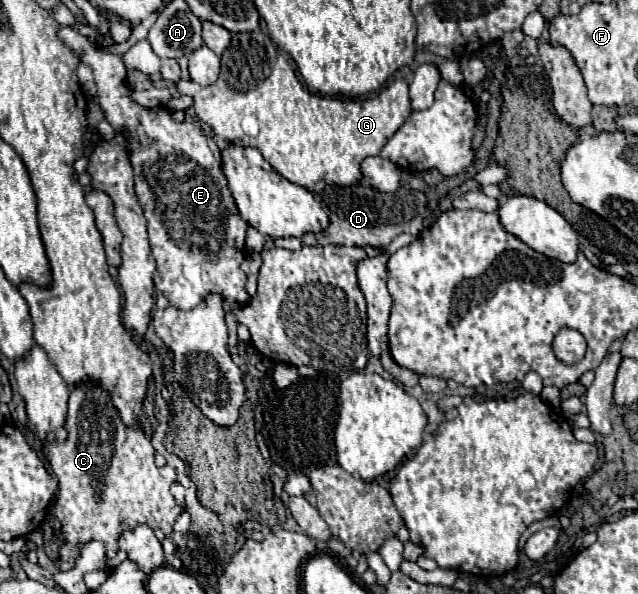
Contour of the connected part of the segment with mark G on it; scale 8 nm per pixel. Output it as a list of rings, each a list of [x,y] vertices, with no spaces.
[[[273,43],[273,63],[267,63],[267,67],[269,67],[269,73],[265,73],[265,79],[263,81],[259,81],[259,85],[253,85],[251,89],[249,89],[249,81],[247,81],[247,91],[237,91],[237,89],[229,89],[229,85],[223,81],[223,79],[219,79],[215,85],[211,85],[211,87],[199,87],[197,83],[193,83],[193,81],[185,81],[185,79],[181,79],[179,83],[177,83],[177,91],[181,93],[181,95],[191,95],[193,97],[193,107],[195,107],[195,113],[197,113],[197,117],[201,119],[201,121],[205,121],[211,129],[213,129],[213,133],[215,135],[219,135],[221,139],[225,139],[227,143],[235,143],[235,145],[241,145],[241,147],[255,147],[255,149],[259,149],[261,153],[263,153],[263,157],[265,157],[265,161],[269,161],[273,167],[275,167],[275,171],[277,173],[281,173],[285,179],[289,179],[289,181],[293,181],[293,183],[297,183],[297,185],[301,185],[301,187],[305,187],[305,189],[309,189],[309,191],[323,191],[327,185],[339,185],[339,187],[347,187],[347,185],[355,185],[355,183],[359,183],[359,179],[361,179],[361,169],[359,169],[359,165],[361,165],[361,161],[365,159],[365,157],[369,157],[369,155],[377,155],[381,149],[383,149],[383,145],[387,143],[387,139],[403,125],[403,121],[407,119],[407,115],[411,115],[411,103],[409,103],[409,93],[407,93],[407,83],[405,83],[405,79],[395,79],[387,89],[383,89],[377,97],[373,97],[373,99],[367,99],[367,101],[341,101],[341,99],[333,99],[333,97],[323,97],[323,95],[311,95],[307,89],[303,89],[303,85],[297,81],[297,77],[295,77],[295,71],[293,71],[293,67],[287,63],[287,59],[283,57],[283,53],[279,53],[279,49],[275,47],[275,43]]]

